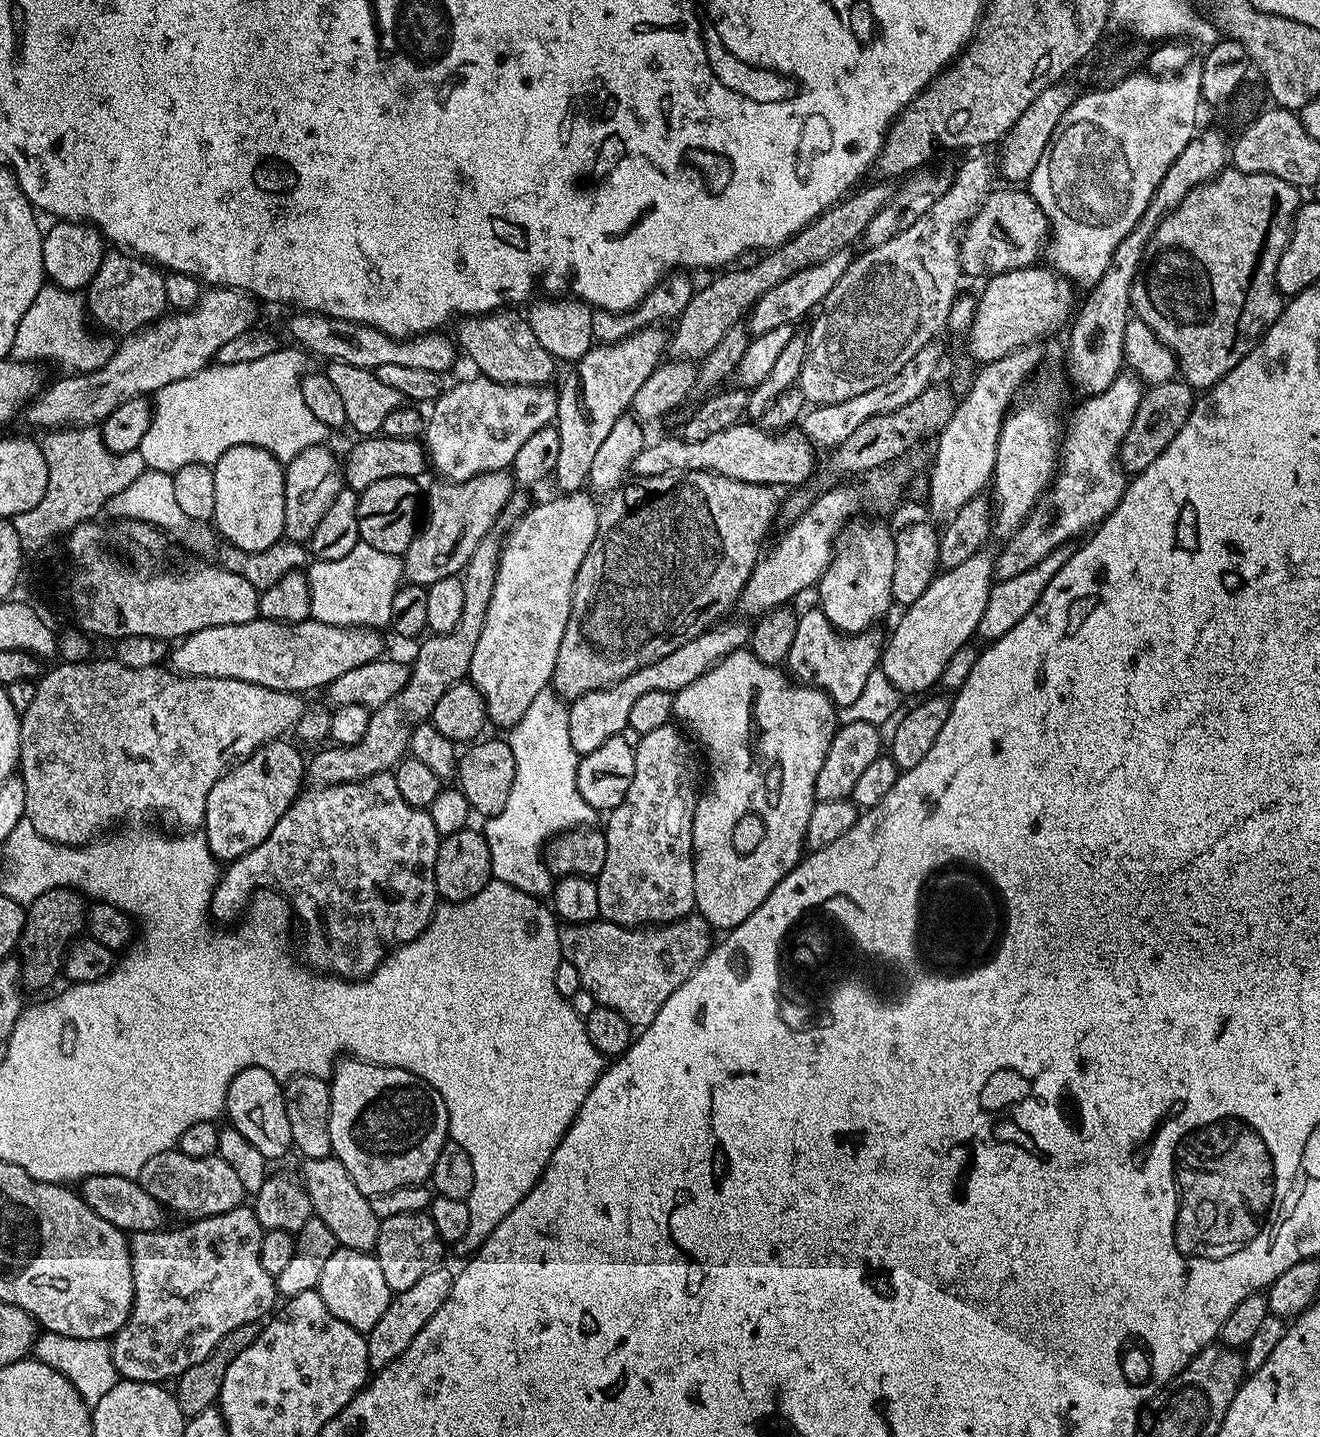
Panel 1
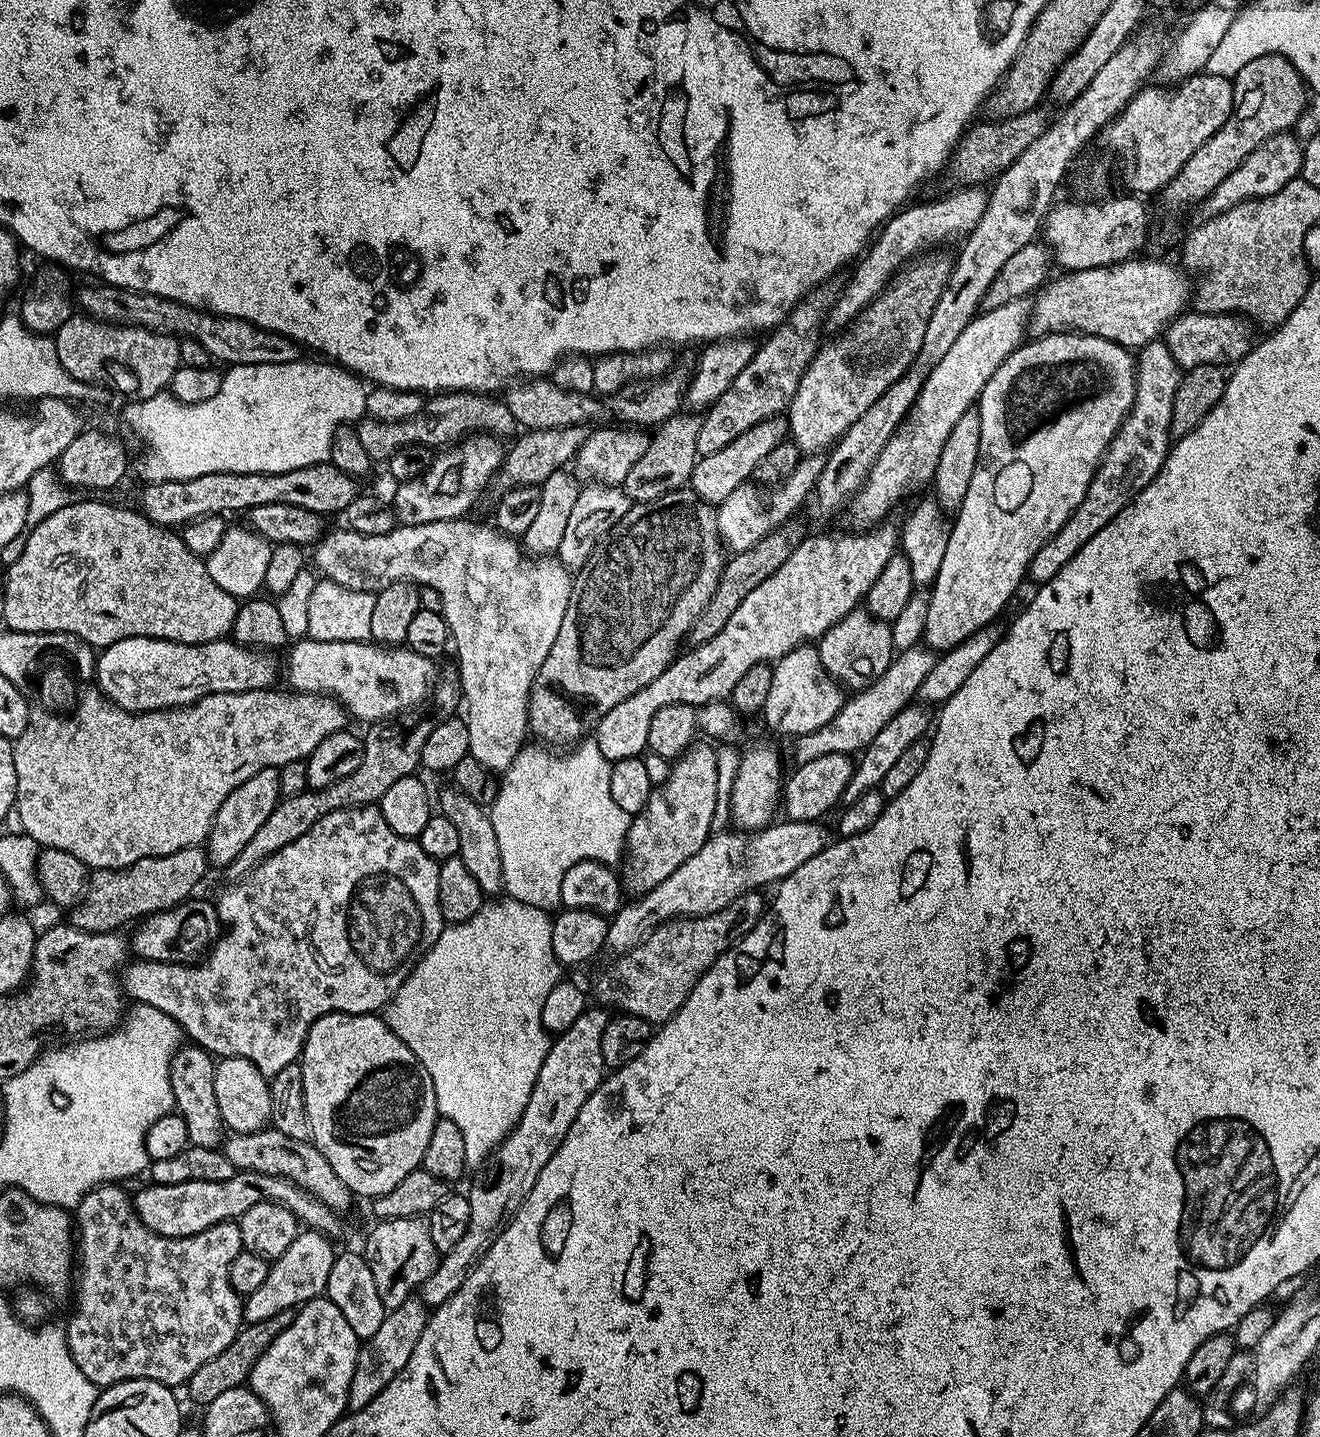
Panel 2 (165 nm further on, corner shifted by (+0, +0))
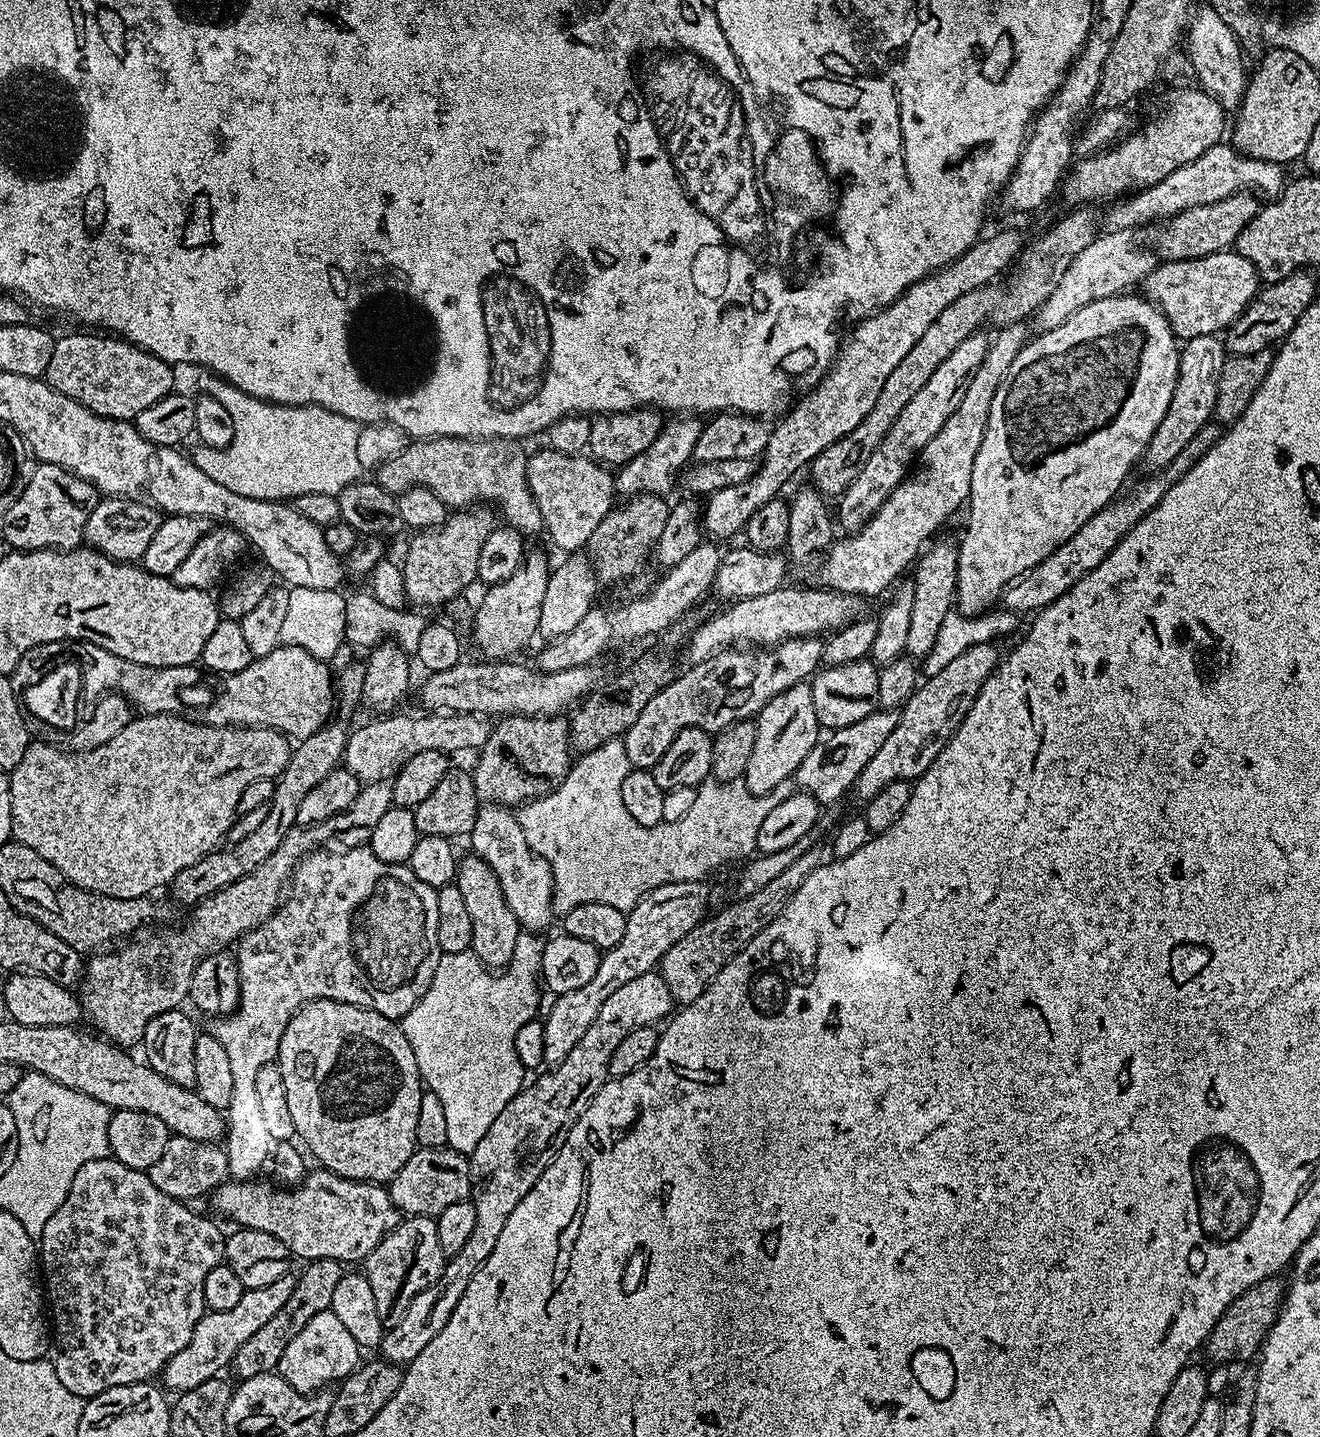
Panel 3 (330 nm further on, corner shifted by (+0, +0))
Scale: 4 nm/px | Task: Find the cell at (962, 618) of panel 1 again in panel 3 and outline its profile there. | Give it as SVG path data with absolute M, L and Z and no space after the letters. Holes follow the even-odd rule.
M1121 294L1090 302L1082 306L1078 314L1066 318L1062 326L1049 332L1040 332L1037 340L1029 339L1018 358L1014 358L1010 370L1006 370L998 390L994 390L994 402L990 402L990 418L986 422L986 434L982 434L982 446L978 446L978 458L974 458L974 474L970 478L970 494L966 501L968 529L958 541L960 553L954 604L961 615L977 617L981 613L987 613L1003 597L1009 585L1034 566L1038 566L1038 562L1050 558L1050 554L1054 554L1054 550L1058 550L1062 542L1074 538L1074 534L1078 534L1078 530L1082 530L1084 523L1094 518L1098 510L1117 499L1121 491L1119 488L1123 486L1128 471L1135 464L1141 463L1150 438L1154 438L1154 430L1158 430L1158 424L1162 422L1162 418L1166 418L1166 410L1178 382L1181 345L1159 307L1146 298L1132 295L1134 294Z

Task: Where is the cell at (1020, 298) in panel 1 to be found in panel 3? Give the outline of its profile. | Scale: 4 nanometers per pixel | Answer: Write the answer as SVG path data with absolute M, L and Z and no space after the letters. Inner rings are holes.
M1235 250L1206 254L1193 260L1164 260L1157 263L1155 270L1142 282L1143 295L1159 307L1177 341L1180 342L1199 336L1216 336L1223 333L1244 312L1261 287L1260 273L1252 265L1250 258Z

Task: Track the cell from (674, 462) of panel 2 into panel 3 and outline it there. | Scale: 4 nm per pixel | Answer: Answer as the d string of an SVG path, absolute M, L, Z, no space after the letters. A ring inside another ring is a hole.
M641 493L638 496L631 497L624 502L624 506L613 508L608 512L606 518L598 524L594 534L588 540L586 548L592 568L596 572L597 579L601 582L616 582L632 575L643 562L644 558L649 556L651 550L660 540L662 532L666 526L666 520L669 518L671 505L661 496L652 493Z

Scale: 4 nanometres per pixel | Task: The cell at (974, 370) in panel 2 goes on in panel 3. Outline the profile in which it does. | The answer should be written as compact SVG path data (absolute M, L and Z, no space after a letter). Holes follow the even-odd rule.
M1131 231L1097 235L1096 239L1090 242L1090 246L1086 246L1086 250L1082 250L1082 254L1078 254L1078 258L1070 262L1070 267L1066 274L1062 274L1054 294L1050 294L1050 298L1046 298L1044 305L1035 312L1037 329L1040 332L1054 330L1062 326L1066 318L1078 314L1082 306L1095 300L1127 293L1133 289L1130 287L1134 284L1143 282L1155 270L1158 256L1151 247L1143 248L1134 236Z

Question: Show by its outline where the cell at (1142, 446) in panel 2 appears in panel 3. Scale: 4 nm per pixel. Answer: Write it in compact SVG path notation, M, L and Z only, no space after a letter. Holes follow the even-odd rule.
M1199 336L1198 338L1183 341L1180 350L1178 382L1174 386L1174 394L1170 398L1166 418L1162 418L1162 422L1158 424L1158 430L1154 430L1154 438L1150 438L1150 442L1146 446L1142 457L1143 467L1152 468L1148 470L1163 470L1170 467L1174 462L1174 458L1178 458L1178 454L1182 454L1182 450L1186 450L1186 442L1190 442L1190 438L1194 438L1194 434L1198 434L1198 430L1202 430L1204 425L1213 419L1216 411L1218 362L1223 361L1225 356L1226 349L1216 336Z

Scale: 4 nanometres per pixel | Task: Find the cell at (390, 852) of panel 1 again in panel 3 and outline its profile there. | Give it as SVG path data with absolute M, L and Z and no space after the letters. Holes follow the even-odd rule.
M367 846L358 848L346 848L343 850L317 850L309 852L292 874L290 887L283 897L282 903L276 912L268 920L263 920L257 928L252 928L240 937L234 948L234 955L238 962L238 974L240 975L240 1005L236 1007L231 1016L221 1016L211 1021L212 1028L210 1034L222 1042L222 1047L226 1050L226 1055L230 1058L230 1066L234 1073L234 1091L230 1097L230 1106L226 1110L226 1151L228 1154L228 1174L233 1180L251 1180L257 1175L256 1172L264 1163L269 1163L274 1152L274 1141L270 1130L266 1127L266 1121L262 1115L260 1101L258 1099L258 1070L262 1066L273 1063L279 1057L282 1034L286 1034L286 1026L290 1018L298 1009L304 1007L310 1000L337 1000L343 1004L353 1004L359 1008L369 1008L378 1014L394 1021L401 1021L404 1015L426 994L430 982L434 978L434 970L438 966L442 955L438 946L438 898L437 889L426 886L426 882L418 882L414 870L407 864L391 864L382 862L372 853L372 849Z

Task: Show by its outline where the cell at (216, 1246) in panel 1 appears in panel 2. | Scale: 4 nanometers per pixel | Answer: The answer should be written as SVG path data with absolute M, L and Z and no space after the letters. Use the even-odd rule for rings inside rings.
M116 1182L99 1184L82 1197L74 1209L74 1232L78 1237L78 1279L74 1284L76 1309L73 1310L68 1324L66 1323L70 1354L74 1362L78 1362L78 1370L82 1370L82 1374L86 1374L86 1378L90 1378L90 1382L94 1382L97 1389L100 1390L108 1388L111 1384L121 1384L127 1380L153 1380L169 1386L177 1386L176 1384L184 1386L187 1385L190 1374L194 1374L194 1370L202 1366L202 1362L210 1362L214 1354L222 1354L222 1350L226 1350L226 1346L230 1346L230 1342L234 1342L234 1338L240 1333L244 1320L242 1298L234 1290L234 1286L230 1286L230 1262L238 1258L244 1246L240 1225L227 1220L218 1226L210 1226L210 1230L202 1230L202 1234L194 1234L186 1238L159 1236L141 1222L134 1210L133 1197L127 1196L120 1188L123 1187Z

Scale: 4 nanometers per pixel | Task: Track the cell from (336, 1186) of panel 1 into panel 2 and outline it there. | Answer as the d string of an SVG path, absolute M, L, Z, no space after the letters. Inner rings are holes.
M266 1127L258 1130L254 1134L231 1133L223 1141L222 1151L226 1158L238 1172L257 1172L258 1174L270 1174L278 1178L286 1178L294 1182L302 1190L306 1190L318 1202L325 1204L331 1212L344 1214L344 1211L351 1206L354 1201L354 1193L334 1174L330 1162L322 1158L322 1154L316 1149L316 1145L308 1140L299 1140L298 1138L286 1138L274 1127Z

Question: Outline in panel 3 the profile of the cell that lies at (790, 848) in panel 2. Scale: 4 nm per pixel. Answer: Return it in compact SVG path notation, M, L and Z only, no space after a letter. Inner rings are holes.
M699 880L690 882L674 882L666 886L658 886L658 890L650 890L635 906L627 913L626 931L618 941L618 946L607 949L601 955L598 971L594 978L586 982L578 990L570 990L570 994L562 994L555 997L551 1002L552 1009L548 1016L543 1017L544 1021L544 1064L555 1066L560 1064L562 1058L578 1044L582 1034L598 1018L598 1010L626 982L638 978L642 974L653 971L659 965L660 959L694 926L698 926L701 920L709 915L708 888L707 883Z

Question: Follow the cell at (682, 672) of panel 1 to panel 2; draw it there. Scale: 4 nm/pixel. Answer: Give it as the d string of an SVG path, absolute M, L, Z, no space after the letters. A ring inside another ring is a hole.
M881 522L871 530L844 532L841 536L805 535L794 554L743 600L714 638L689 647L689 652L681 651L650 686L642 686L638 694L630 694L626 702L618 702L614 710L596 721L594 739L598 750L613 762L643 757L650 738L650 722L662 706L703 706L723 701L731 697L738 678L746 670L778 661L800 644L819 641L830 626L861 607L886 562L897 555L898 528L888 523Z

